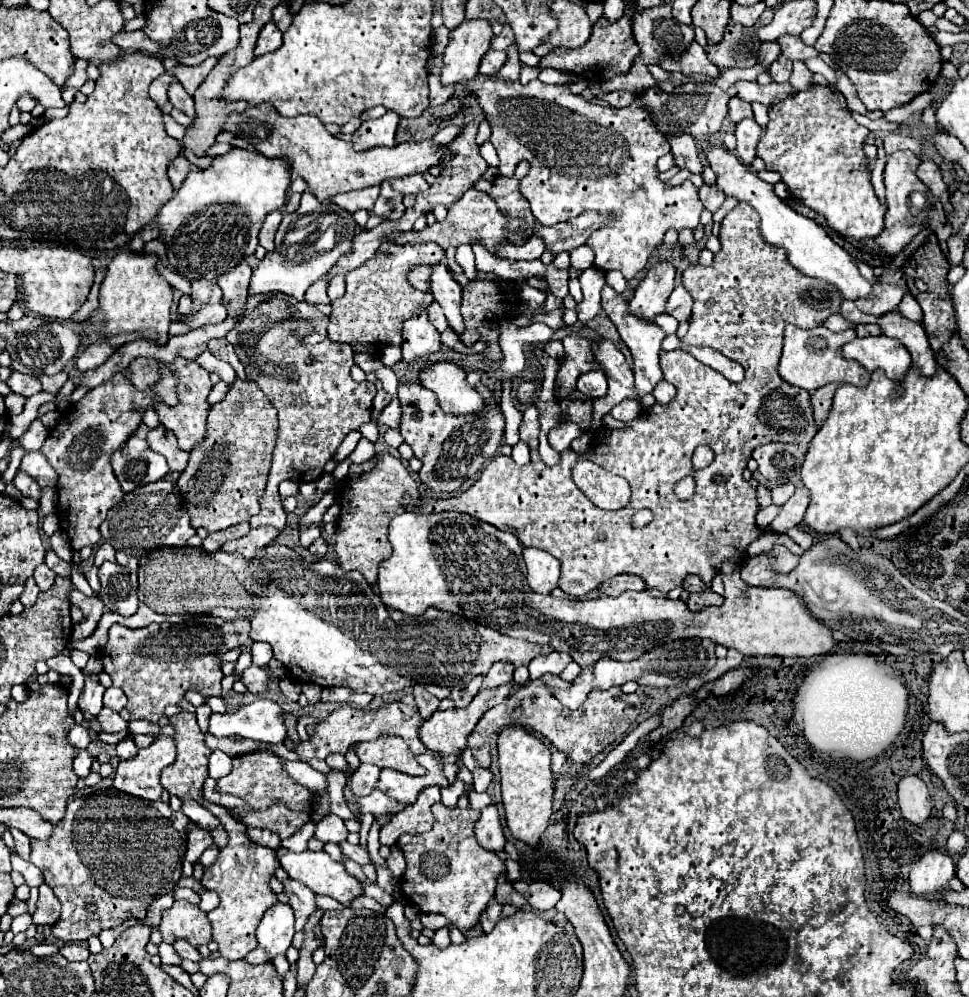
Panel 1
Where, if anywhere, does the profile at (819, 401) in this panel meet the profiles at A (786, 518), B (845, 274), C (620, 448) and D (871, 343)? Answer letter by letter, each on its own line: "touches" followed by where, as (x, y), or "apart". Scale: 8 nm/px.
A: apart
B: apart
C: touches (812, 411)
D: apart

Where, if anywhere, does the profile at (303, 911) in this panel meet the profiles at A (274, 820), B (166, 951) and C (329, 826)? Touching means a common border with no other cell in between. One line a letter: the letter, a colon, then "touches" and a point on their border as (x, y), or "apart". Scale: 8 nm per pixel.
A: apart
B: apart
C: apart

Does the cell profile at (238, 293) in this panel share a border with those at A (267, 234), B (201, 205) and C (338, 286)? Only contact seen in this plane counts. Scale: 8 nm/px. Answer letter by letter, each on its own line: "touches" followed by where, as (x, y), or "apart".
A: apart
B: touches (229, 270)
C: apart

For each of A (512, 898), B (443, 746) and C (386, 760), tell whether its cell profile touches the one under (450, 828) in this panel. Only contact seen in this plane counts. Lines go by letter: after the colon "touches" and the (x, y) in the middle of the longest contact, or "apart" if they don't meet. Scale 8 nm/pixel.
A: touches (496, 886)
B: apart
C: apart

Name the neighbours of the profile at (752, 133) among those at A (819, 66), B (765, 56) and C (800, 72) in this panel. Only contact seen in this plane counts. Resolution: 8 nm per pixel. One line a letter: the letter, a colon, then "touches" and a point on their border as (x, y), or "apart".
A: apart
B: apart
C: apart

